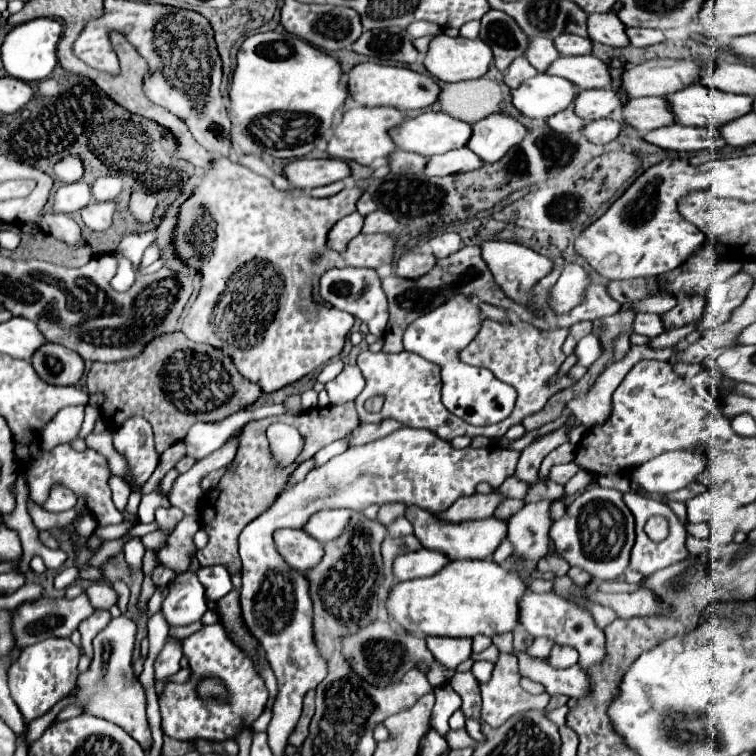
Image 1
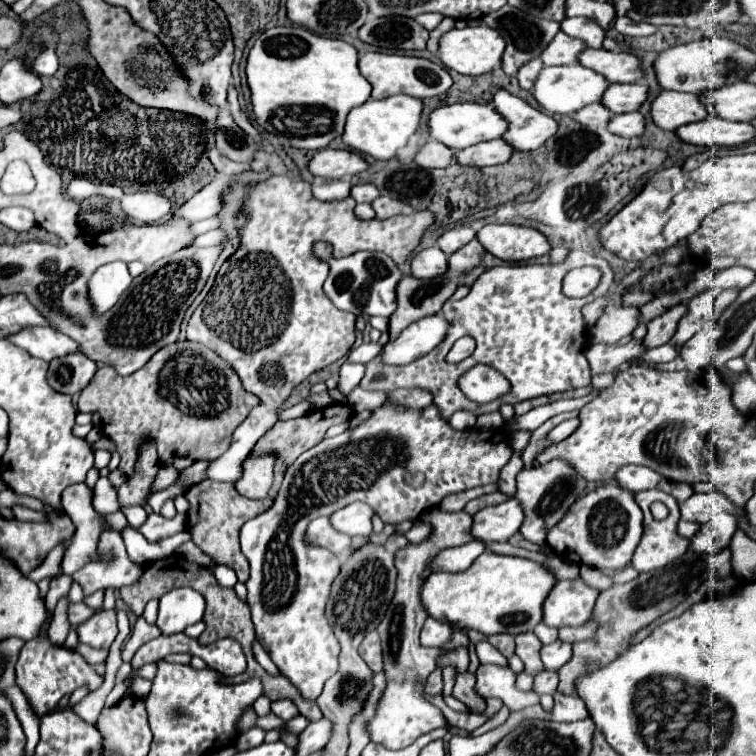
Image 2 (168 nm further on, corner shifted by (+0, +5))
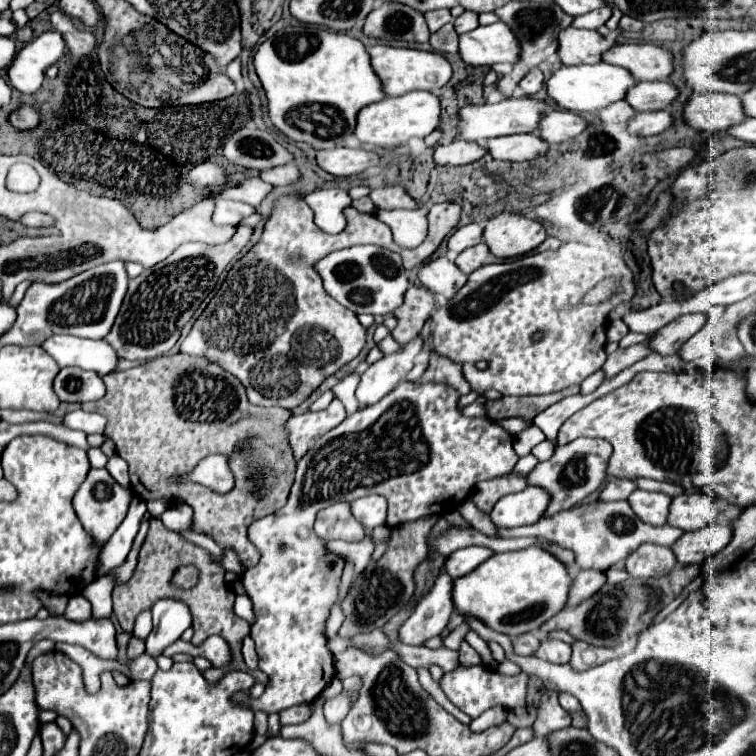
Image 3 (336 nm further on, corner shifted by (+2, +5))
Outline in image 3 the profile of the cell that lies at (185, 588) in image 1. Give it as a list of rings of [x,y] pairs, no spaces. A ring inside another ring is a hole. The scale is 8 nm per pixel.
[[[159,601],[153,605],[153,631],[147,637],[145,653],[157,659],[165,647],[175,643],[187,627],[191,627],[191,613],[181,601]]]

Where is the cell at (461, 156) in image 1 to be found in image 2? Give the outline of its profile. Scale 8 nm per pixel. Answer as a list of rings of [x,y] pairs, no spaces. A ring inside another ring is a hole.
[[[503,139],[495,141],[483,141],[479,145],[471,145],[463,151],[455,151],[453,159],[459,165],[473,165],[473,167],[485,167],[485,165],[501,165],[511,157],[511,149]]]

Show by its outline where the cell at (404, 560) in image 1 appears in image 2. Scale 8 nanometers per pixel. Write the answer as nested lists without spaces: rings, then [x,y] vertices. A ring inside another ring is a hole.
[[[469,541],[459,547],[441,549],[431,561],[431,571],[465,571],[483,551],[485,545],[479,545],[479,541]]]

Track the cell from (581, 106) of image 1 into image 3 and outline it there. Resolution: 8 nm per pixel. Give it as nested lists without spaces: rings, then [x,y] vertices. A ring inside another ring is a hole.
[[[647,81],[637,83],[625,97],[637,111],[667,109],[679,95],[679,89],[669,81]]]

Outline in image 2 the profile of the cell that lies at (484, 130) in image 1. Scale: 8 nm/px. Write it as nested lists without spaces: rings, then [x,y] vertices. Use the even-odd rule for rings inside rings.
[[[503,89],[497,91],[493,107],[507,121],[507,131],[501,137],[515,151],[537,149],[557,131],[555,119]]]

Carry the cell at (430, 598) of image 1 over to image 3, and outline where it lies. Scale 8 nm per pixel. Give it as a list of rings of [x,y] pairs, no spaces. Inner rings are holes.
[[[527,547],[519,551],[495,553],[481,569],[453,581],[453,603],[459,615],[473,615],[487,627],[509,637],[539,629],[555,613],[559,613],[571,589],[571,575],[567,567],[549,551],[541,547]]]

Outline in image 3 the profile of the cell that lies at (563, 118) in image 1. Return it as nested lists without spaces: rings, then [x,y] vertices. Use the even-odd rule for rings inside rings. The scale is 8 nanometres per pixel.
[[[617,101],[605,109],[599,111],[599,117],[603,121],[629,121],[637,111],[627,101]]]

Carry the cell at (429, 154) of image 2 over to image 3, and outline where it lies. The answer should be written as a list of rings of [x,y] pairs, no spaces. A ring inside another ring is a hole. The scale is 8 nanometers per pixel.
[[[453,141],[449,145],[439,145],[435,149],[435,163],[439,165],[467,165],[481,159],[487,153],[487,147],[475,141]]]

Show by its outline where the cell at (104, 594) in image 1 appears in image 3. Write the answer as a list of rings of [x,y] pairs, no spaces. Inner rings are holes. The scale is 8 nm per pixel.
[[[73,595],[69,597],[69,603],[63,615],[65,619],[71,619],[71,621],[85,621],[91,617],[91,603],[83,595]]]

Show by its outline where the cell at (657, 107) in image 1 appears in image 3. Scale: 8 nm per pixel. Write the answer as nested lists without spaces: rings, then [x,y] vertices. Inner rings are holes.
[[[705,93],[693,95],[685,105],[685,121],[695,129],[725,131],[745,119],[743,103],[733,93]]]

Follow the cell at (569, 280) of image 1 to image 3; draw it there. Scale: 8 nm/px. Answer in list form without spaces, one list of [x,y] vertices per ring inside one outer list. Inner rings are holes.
[[[563,243],[559,249],[555,251],[541,251],[541,253],[533,253],[533,255],[523,255],[523,257],[517,257],[515,261],[509,261],[509,263],[497,263],[497,265],[485,265],[477,271],[473,271],[467,279],[467,283],[457,291],[457,295],[453,299],[449,299],[443,307],[435,309],[435,313],[431,315],[433,321],[437,321],[435,325],[435,331],[433,331],[433,347],[441,353],[441,355],[449,355],[455,363],[461,363],[463,367],[463,373],[467,377],[467,381],[471,383],[471,389],[473,391],[487,391],[487,389],[495,389],[499,391],[501,395],[543,395],[543,393],[553,393],[561,391],[569,385],[575,385],[575,383],[581,383],[583,379],[587,379],[591,373],[599,371],[607,359],[607,353],[605,353],[605,343],[607,343],[607,325],[609,325],[609,313],[621,305],[621,303],[629,303],[635,295],[635,281],[633,281],[633,273],[631,269],[625,265],[623,257],[615,251],[611,251],[609,247],[601,245],[601,247],[589,247],[589,245],[583,245],[583,243]],[[617,275],[621,279],[621,293],[613,295],[613,299],[601,303],[601,305],[583,305],[583,297],[587,295],[587,291],[591,291],[599,281],[603,281],[605,277],[613,277]],[[535,333],[541,333],[541,339],[533,339]],[[477,361],[485,361],[487,363],[487,369],[477,369],[475,363]]]

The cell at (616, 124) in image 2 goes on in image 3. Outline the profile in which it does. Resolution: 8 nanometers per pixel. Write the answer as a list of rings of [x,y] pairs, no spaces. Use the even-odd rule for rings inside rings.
[[[645,111],[637,113],[629,121],[629,133],[633,135],[657,135],[673,125],[671,111]]]

